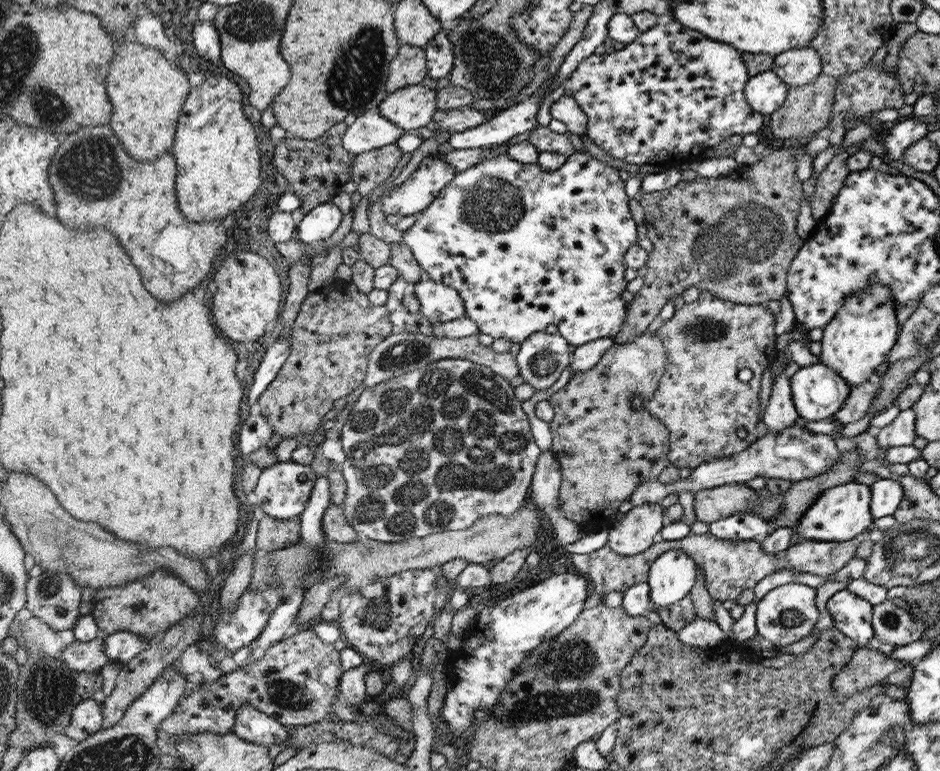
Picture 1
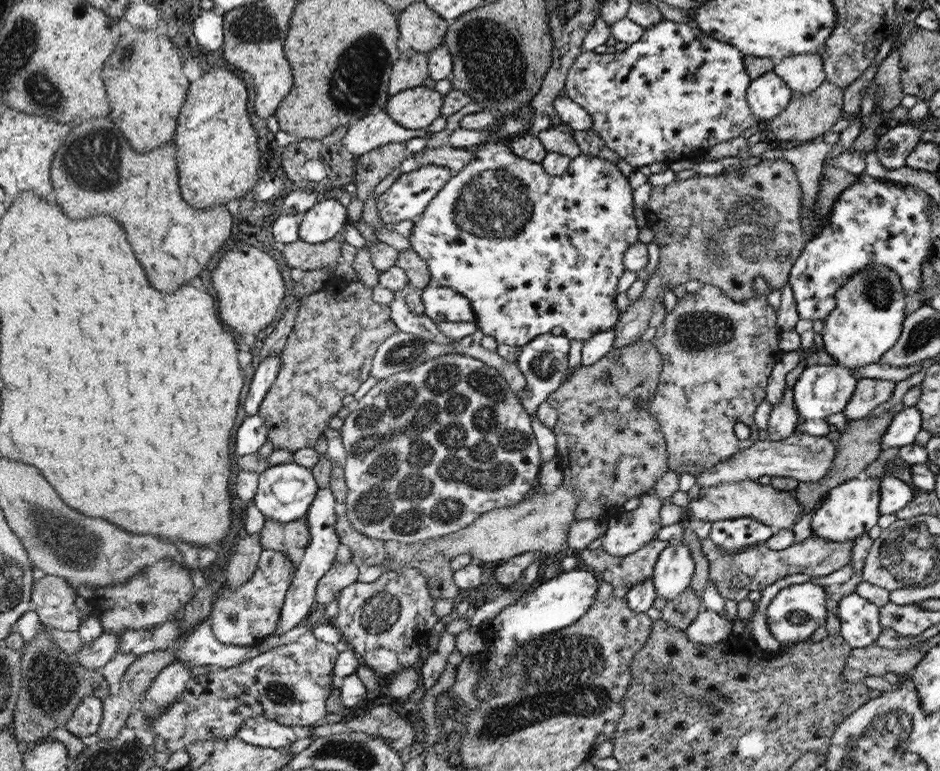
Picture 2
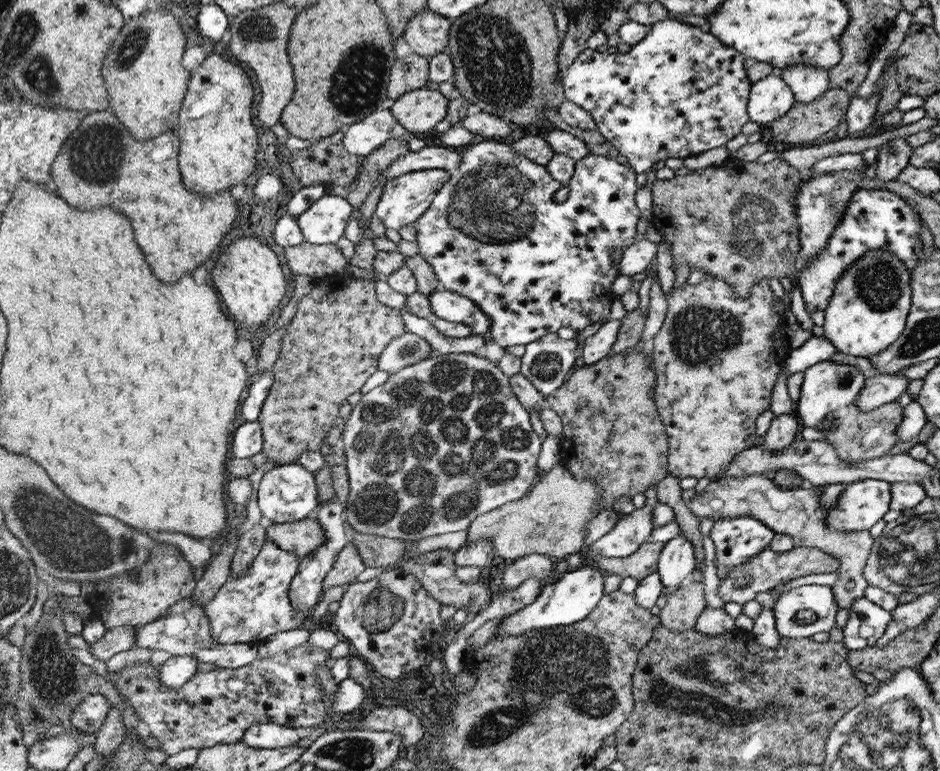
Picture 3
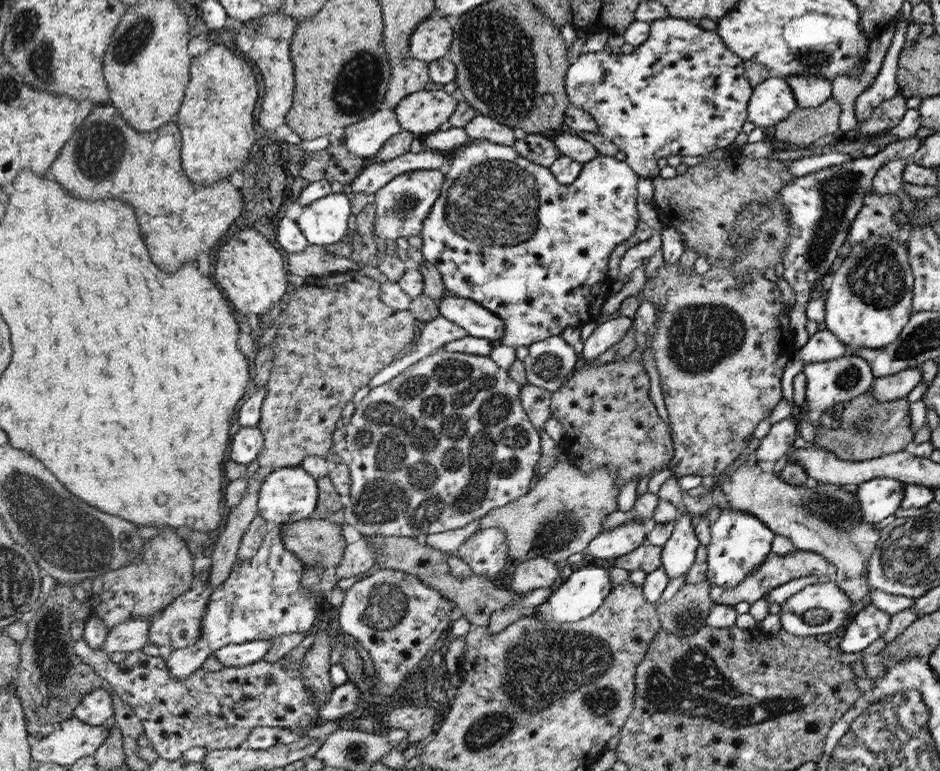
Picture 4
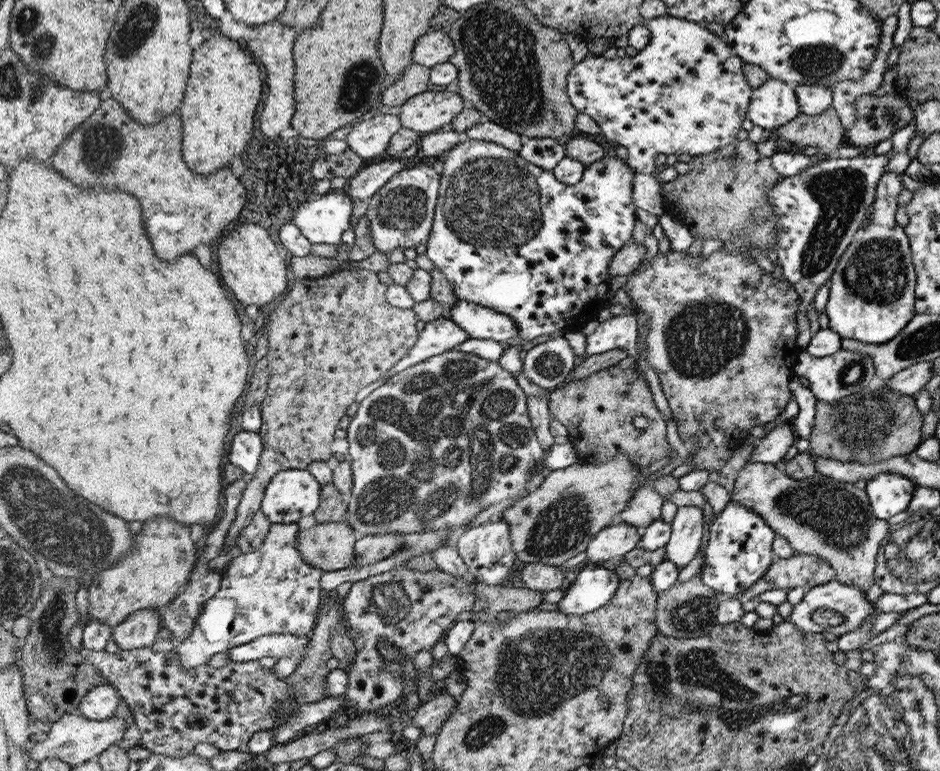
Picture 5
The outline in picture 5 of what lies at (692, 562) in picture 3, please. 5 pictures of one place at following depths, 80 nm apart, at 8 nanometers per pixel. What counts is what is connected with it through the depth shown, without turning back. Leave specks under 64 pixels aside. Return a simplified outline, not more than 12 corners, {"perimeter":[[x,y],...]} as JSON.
{"perimeter":[[678,508],[665,560],[680,571],[704,538],[703,510]]}

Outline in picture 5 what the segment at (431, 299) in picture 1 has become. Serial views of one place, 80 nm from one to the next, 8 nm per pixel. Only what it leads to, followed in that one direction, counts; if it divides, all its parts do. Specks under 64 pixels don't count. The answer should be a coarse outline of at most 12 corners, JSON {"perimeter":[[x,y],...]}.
{"perimeter":[[458,299],[449,317],[470,337],[500,343],[518,336],[509,316]]}

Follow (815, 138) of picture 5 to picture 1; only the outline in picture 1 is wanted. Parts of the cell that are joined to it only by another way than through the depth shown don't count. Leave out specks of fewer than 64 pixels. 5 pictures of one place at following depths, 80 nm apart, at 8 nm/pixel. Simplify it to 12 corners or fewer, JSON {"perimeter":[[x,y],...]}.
{"perimeter":[[836,79],[789,87],[774,136],[805,142],[834,116]]}

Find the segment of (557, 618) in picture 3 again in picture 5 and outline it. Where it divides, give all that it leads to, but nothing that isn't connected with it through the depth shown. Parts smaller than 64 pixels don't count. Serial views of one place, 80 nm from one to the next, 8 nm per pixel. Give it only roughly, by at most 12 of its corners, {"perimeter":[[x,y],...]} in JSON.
{"perimeter":[[586,562],[557,602],[564,615],[606,606],[621,581],[615,570]]}

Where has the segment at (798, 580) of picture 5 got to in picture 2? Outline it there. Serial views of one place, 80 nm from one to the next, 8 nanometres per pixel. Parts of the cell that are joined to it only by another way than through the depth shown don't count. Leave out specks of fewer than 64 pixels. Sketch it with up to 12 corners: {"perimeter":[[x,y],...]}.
{"perimeter":[[813,536],[782,551],[756,544],[702,555],[722,598],[739,603],[790,574],[820,577],[852,560],[852,541]]}

